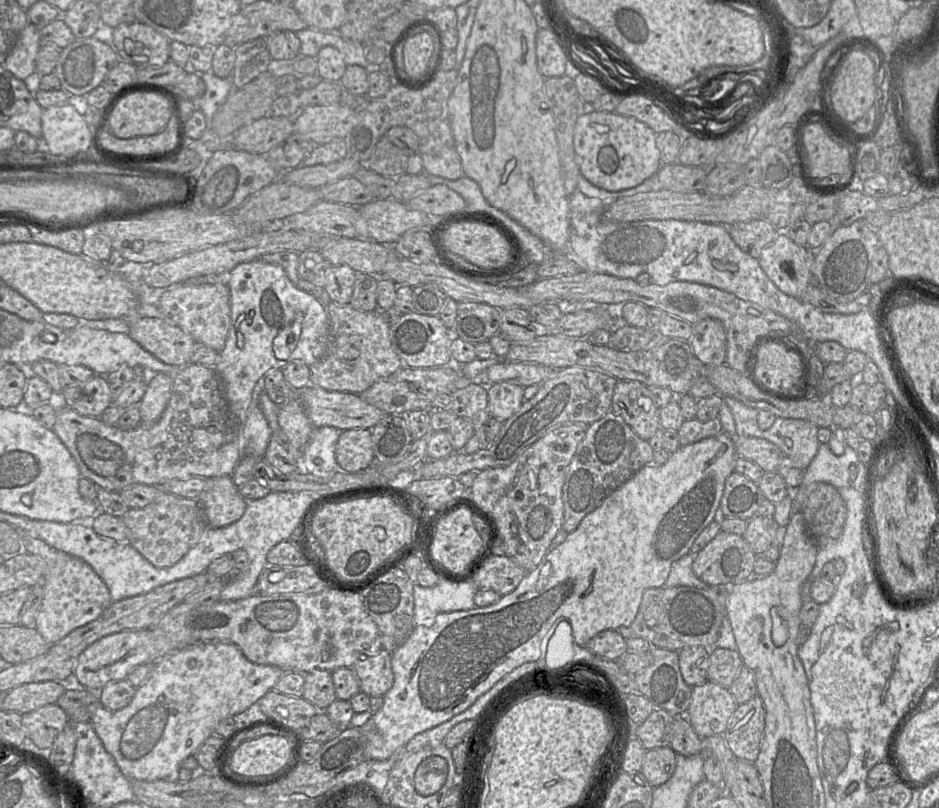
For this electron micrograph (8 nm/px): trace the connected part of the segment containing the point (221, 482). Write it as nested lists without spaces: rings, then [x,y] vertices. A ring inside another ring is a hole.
[[[229,476],[206,480],[199,504],[208,528],[225,527],[242,517],[246,509],[246,501],[239,494],[238,489]]]

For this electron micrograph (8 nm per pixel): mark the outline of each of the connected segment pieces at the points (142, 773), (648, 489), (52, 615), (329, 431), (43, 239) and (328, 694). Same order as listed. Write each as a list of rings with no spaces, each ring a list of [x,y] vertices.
[[[221,642],[197,643],[175,651],[153,664],[145,682],[136,688],[130,703],[116,711],[100,705],[91,723],[105,750],[112,755],[122,773],[130,780],[163,780],[174,776],[181,763],[193,756],[224,719],[233,717],[257,703],[271,691],[285,672],[272,665],[248,661],[233,644]]]
[[[723,431],[718,435],[681,446],[670,454],[669,459],[663,465],[651,463],[642,467],[623,485],[613,491],[594,511],[588,513],[581,520],[579,526],[569,533],[560,545],[546,553],[540,564],[526,574],[515,590],[501,596],[497,602],[489,606],[475,607],[466,611],[440,613],[431,625],[414,627],[405,642],[391,653],[394,681],[391,688],[383,696],[382,707],[375,714],[372,714],[364,725],[355,727],[359,728],[363,735],[365,759],[380,760],[389,758],[418,733],[444,723],[463,712],[515,668],[526,662],[536,662],[538,659],[545,660],[548,641],[560,621],[567,620],[571,624],[574,642],[578,646],[585,646],[591,638],[603,630],[617,630],[621,626],[630,626],[638,613],[645,590],[663,587],[669,576],[672,563],[690,553],[692,544],[698,535],[713,520],[720,518],[720,501],[724,492],[725,481],[735,471],[737,456],[735,439]]]
[[[28,537],[23,552],[37,556],[46,563],[42,599],[33,627],[53,645],[73,630],[96,620],[112,603],[106,584],[82,560],[55,550],[44,541]]]
[[[323,426],[314,428],[302,456],[297,459],[297,471],[322,477],[341,470],[336,462],[336,445],[342,430]]]
[[[27,226],[31,235],[31,242],[55,247],[71,254],[80,255],[84,244],[84,231],[68,229],[50,232],[34,226]]]
[[[312,670],[305,673],[303,698],[314,704],[318,711],[325,711],[336,698],[332,672]]]

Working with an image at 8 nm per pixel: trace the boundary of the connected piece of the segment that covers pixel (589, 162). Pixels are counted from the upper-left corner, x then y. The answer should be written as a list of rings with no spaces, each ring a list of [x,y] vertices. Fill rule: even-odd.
[[[588,107],[577,119],[575,126],[574,149],[580,173],[593,185],[607,191],[617,192],[634,188],[653,177],[663,165],[656,145],[656,136],[656,132],[634,117],[616,112],[599,112]]]

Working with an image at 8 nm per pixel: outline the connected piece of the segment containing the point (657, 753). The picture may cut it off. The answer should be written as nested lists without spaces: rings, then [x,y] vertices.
[[[670,746],[646,751],[641,773],[650,785],[658,787],[671,778],[676,768],[676,755]]]

